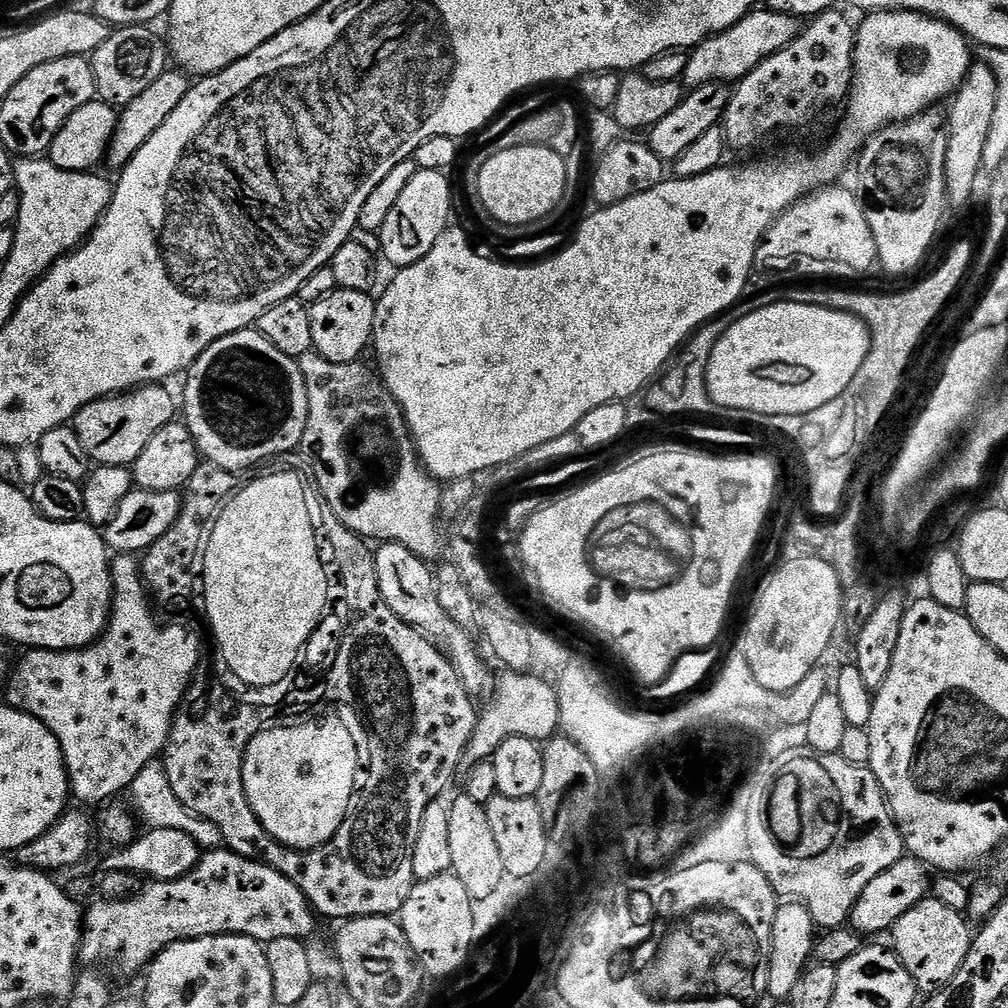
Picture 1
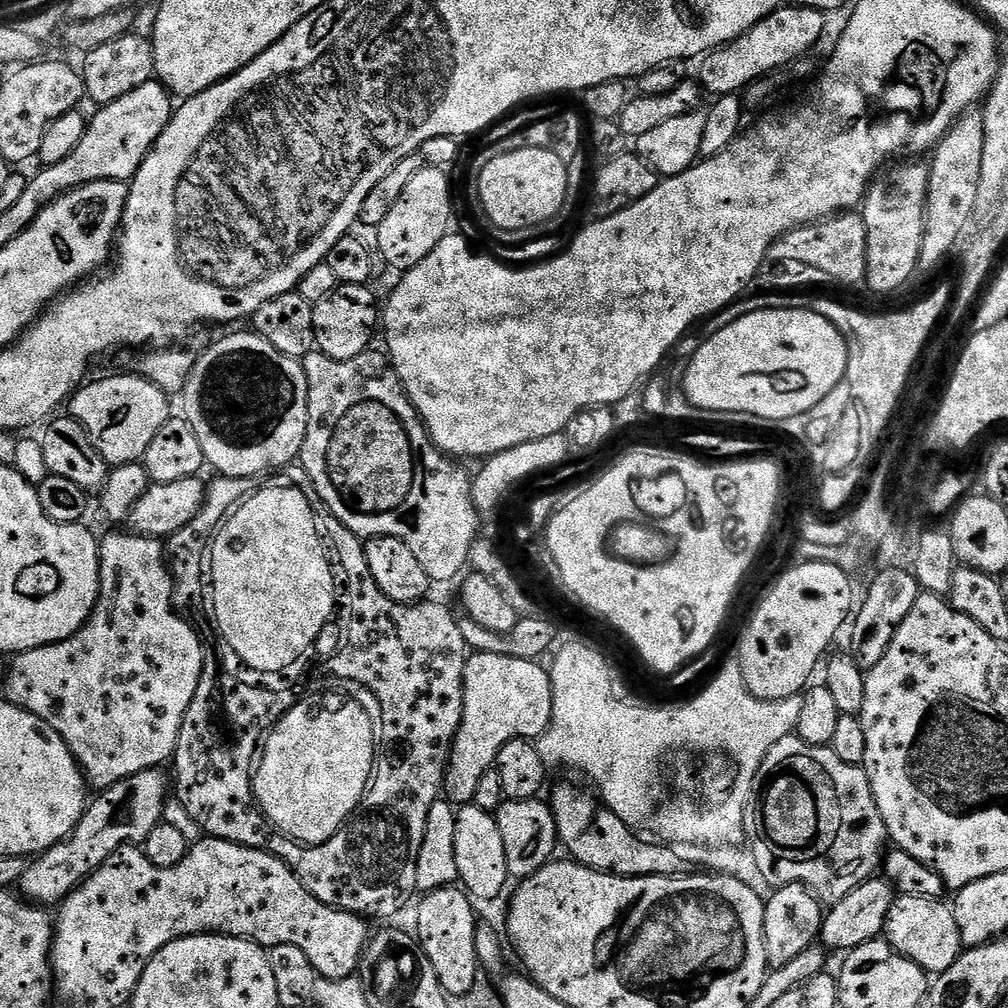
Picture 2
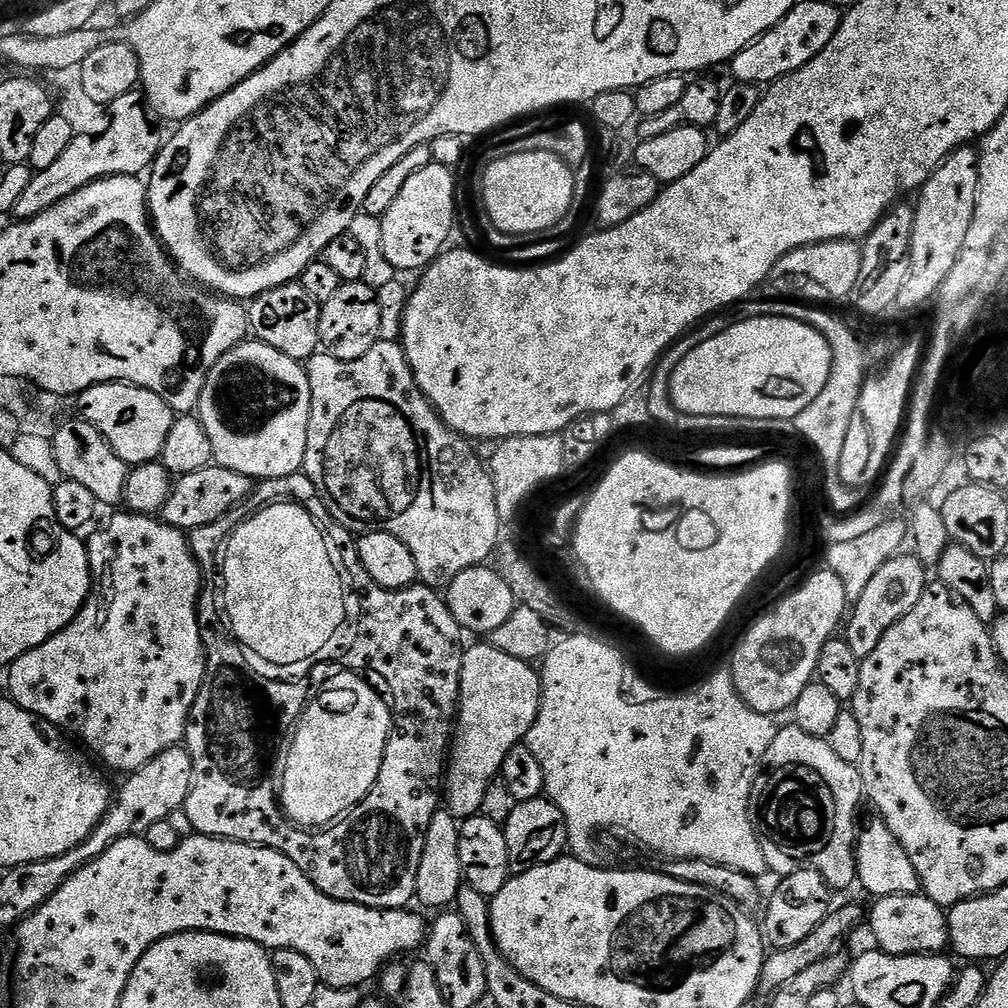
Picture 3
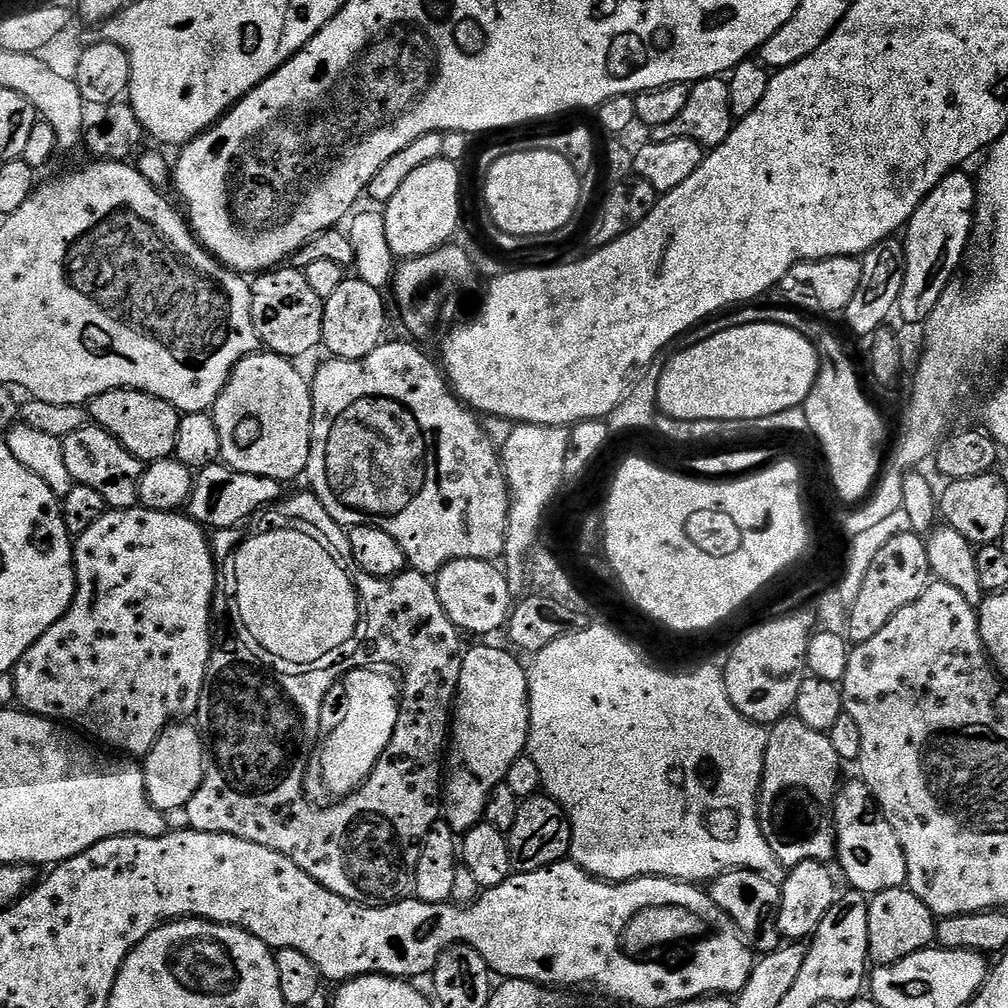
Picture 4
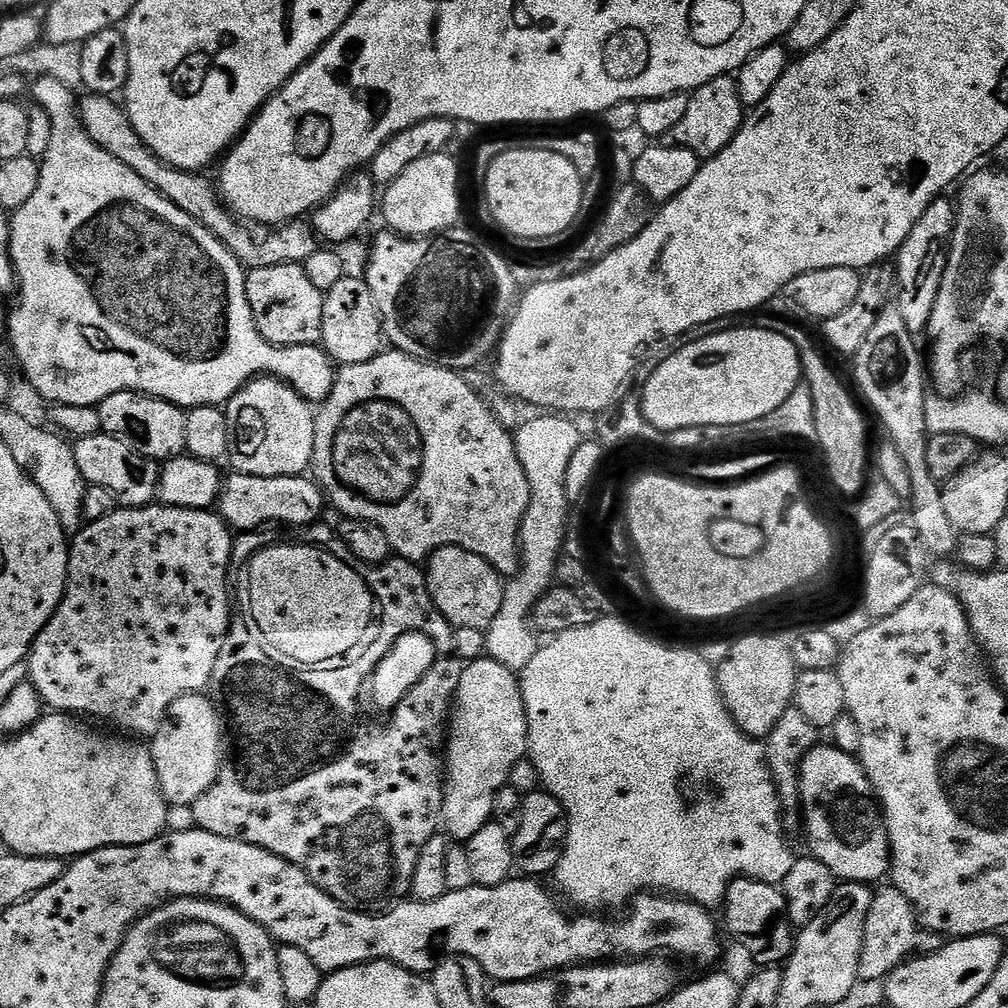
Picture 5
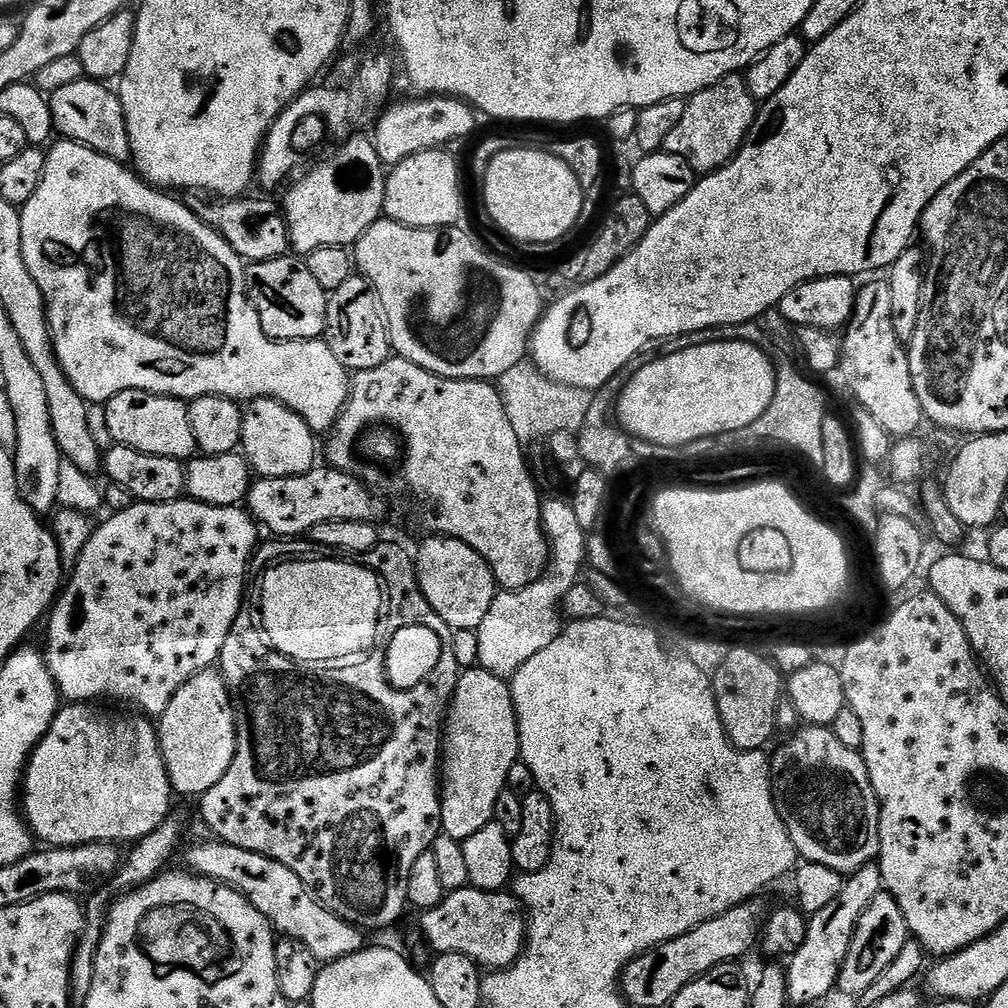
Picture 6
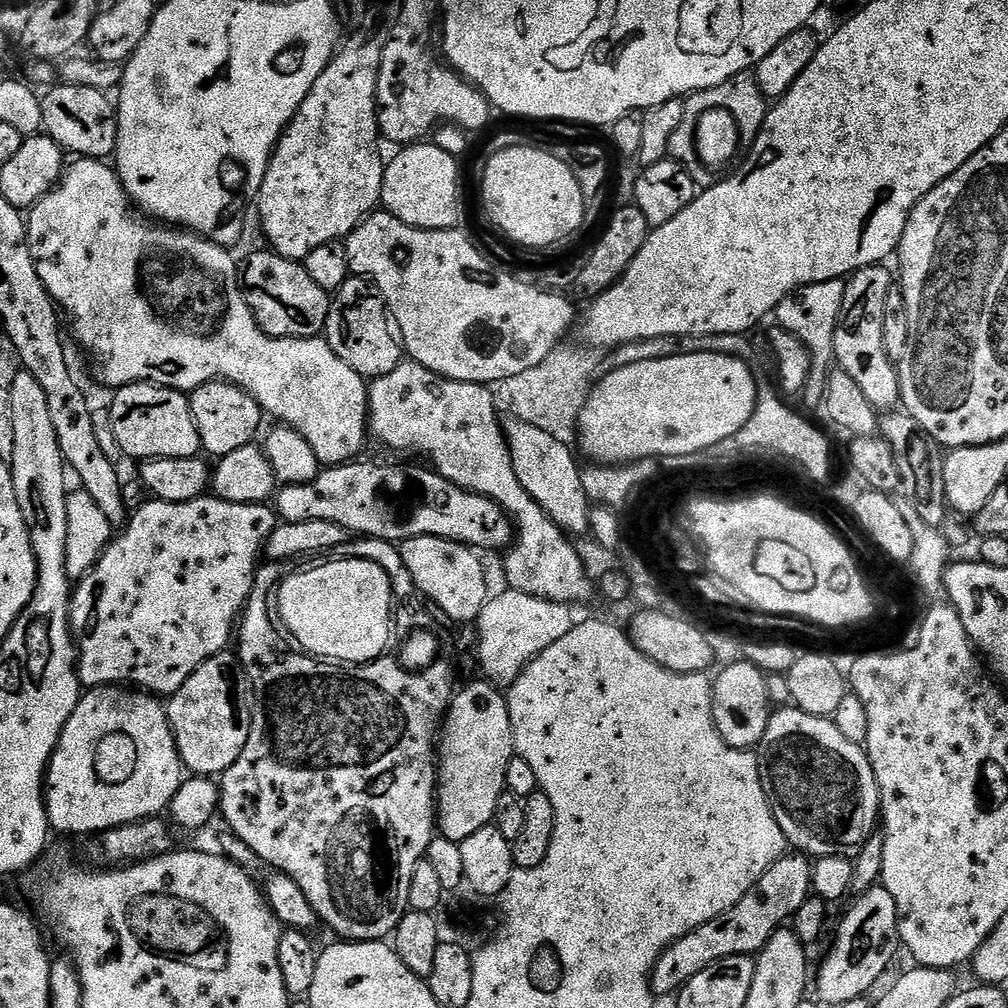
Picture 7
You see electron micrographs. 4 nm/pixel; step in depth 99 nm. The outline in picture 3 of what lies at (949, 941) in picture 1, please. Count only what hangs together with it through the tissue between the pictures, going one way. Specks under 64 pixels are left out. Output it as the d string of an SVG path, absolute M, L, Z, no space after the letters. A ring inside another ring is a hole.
M894 894L882 896L875 901L872 917L868 924L872 927L875 947L891 956L927 956L940 954L949 947L948 918L945 909L940 908L929 896L917 894Z

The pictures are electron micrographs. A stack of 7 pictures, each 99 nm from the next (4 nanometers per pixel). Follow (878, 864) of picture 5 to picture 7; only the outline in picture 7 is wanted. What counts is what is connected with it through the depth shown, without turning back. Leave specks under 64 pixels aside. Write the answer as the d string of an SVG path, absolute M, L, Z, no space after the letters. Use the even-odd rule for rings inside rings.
M780 706L773 711L766 726L766 734L758 745L760 781L766 790L766 798L786 834L789 845L797 853L812 858L822 856L855 857L866 846L871 836L877 835L878 821L882 816L880 791L874 778L874 770L863 747L838 730L835 719L806 714L795 706Z

